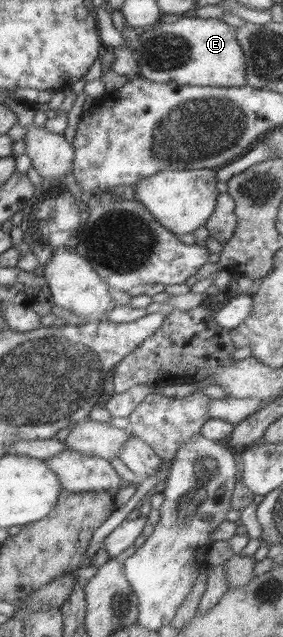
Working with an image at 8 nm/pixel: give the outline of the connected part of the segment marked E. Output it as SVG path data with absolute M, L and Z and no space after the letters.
M180 16L174 23L160 21L154 27L144 29L133 55L138 63L140 75L153 82L174 81L182 85L214 87L242 87L247 84L246 57L236 39L236 27L220 21L219 18L200 19L200 17Z

